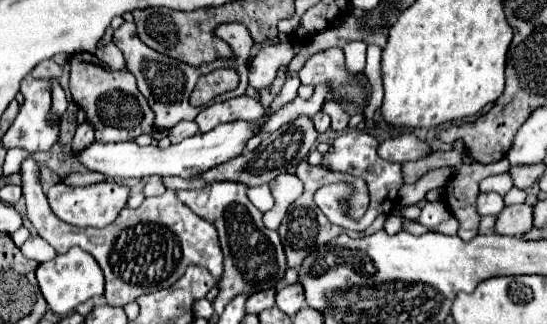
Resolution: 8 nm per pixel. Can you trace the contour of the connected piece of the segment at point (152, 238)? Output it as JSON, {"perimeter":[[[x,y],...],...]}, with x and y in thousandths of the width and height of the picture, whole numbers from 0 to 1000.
{"perimeter":[[[57,485],[42,497],[38,546],[49,614],[49,670],[64,694],[68,725],[97,756],[104,781],[122,781],[137,756],[166,781],[192,843],[192,923],[207,948],[225,948],[254,910],[313,886],[338,843],[346,812],[364,812],[397,855],[408,843],[408,781],[397,707],[356,664],[342,633],[327,627],[316,583],[305,583],[291,608],[269,608],[250,645],[229,639],[214,682],[192,707],[148,707],[97,664],[71,571],[71,509]]]}

